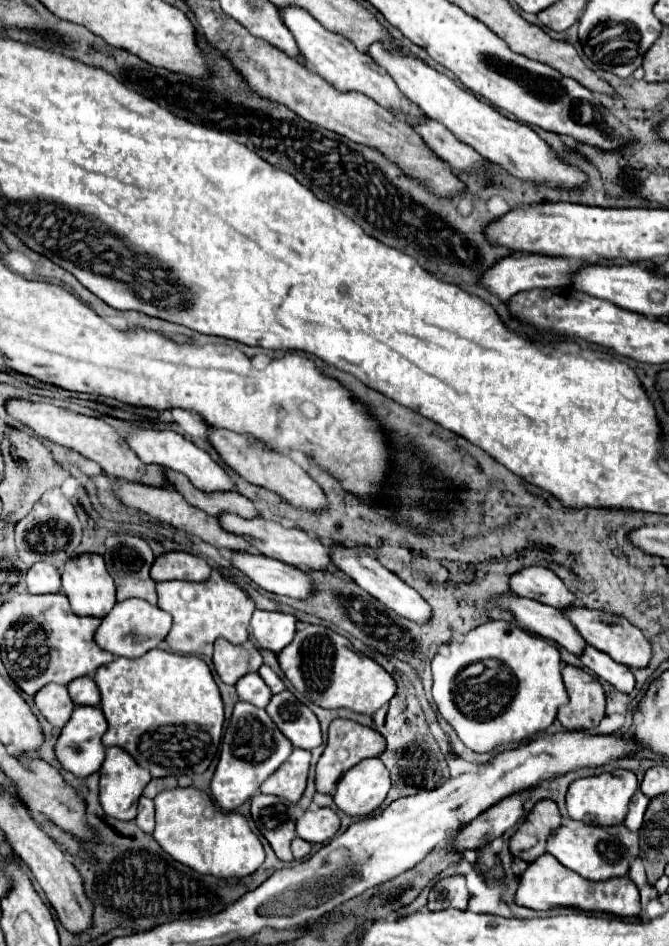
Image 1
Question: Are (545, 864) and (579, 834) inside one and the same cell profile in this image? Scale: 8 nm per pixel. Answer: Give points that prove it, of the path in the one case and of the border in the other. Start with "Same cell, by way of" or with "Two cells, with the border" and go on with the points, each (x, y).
Two cells, with the border (547, 852), (560, 861), (565, 868), (576, 871), (578, 875), (588, 879), (588, 881), (602, 882), (628, 876)

